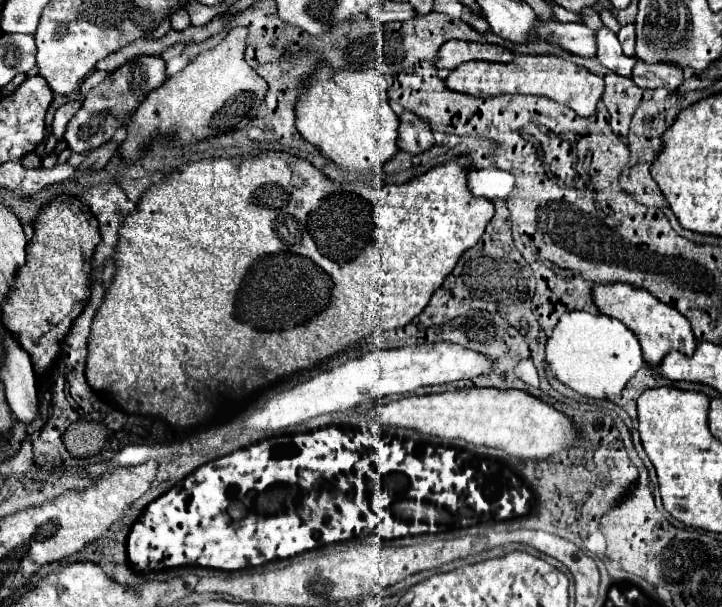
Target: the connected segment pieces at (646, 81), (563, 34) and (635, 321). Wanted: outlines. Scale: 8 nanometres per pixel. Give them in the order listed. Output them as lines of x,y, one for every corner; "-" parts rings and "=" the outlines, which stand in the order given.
636,61
632,69
632,79
636,81
638,87
644,89
656,89
656,87
666,87
674,91
684,77
684,69
676,65
648,65
646,61
=
536,17
536,33
544,33
544,37
556,37
556,41
560,41
560,47
574,55
594,55
594,31
584,23
562,23
556,17
=
612,283
612,285
594,285
592,287
592,299
594,305
604,315
612,315
618,321
622,321
640,341
644,359
654,367
662,361
662,357
668,353
668,349
676,349
684,355
692,355
696,349
696,339
690,329
690,323
686,317
682,317
672,305
664,305
652,297
646,289
636,289
628,283

